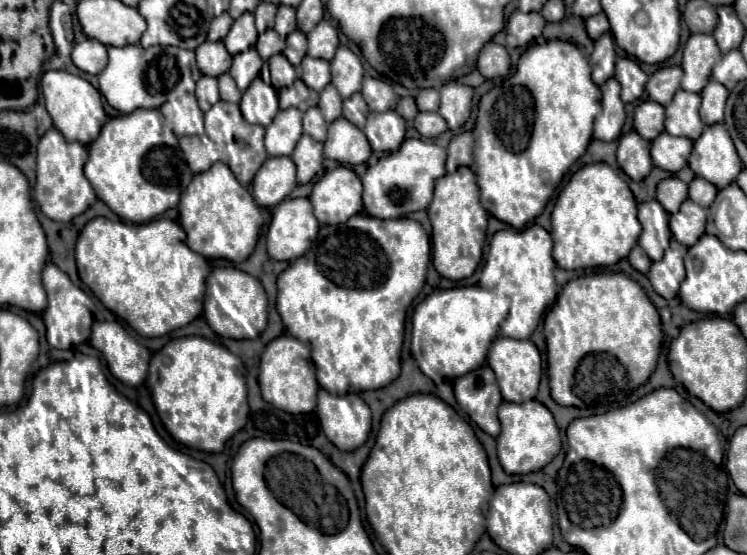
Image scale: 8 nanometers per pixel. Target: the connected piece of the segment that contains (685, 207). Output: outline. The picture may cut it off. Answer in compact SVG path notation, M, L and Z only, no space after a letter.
M684 200L680 210L670 216L670 230L684 246L694 246L706 228L706 210L692 200Z

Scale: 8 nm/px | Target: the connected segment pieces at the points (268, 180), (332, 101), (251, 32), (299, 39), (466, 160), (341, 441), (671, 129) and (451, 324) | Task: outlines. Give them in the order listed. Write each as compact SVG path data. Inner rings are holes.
M268 158L256 172L252 182L252 196L258 206L274 208L296 186L296 164L292 158Z
M328 84L328 86L320 92L318 108L322 110L322 114L324 114L324 118L326 118L328 124L342 116L342 98L340 98L338 90L336 90L332 84Z
M242 14L232 24L228 36L224 38L224 44L226 44L230 54L240 54L240 52L252 48L256 44L256 38L258 38L258 32L256 32L252 14Z
M296 30L286 38L286 50L282 52L292 66L298 66L302 62L302 58L306 56L306 36Z
M462 132L454 136L448 144L448 160L446 160L446 170L454 172L460 166L470 166L472 164L472 150L474 150L474 136L472 132Z
M320 388L316 414L326 438L340 450L360 448L370 434L372 414L358 394L334 396Z
M678 90L676 98L666 106L666 132L672 136L686 136L690 140L696 140L704 130L698 108L700 94Z
M458 286L426 296L412 314L411 354L421 372L436 384L440 376L452 380L482 366L508 308L510 300L498 288Z

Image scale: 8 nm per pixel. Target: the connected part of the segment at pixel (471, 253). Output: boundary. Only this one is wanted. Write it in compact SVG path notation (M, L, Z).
M460 168L454 174L446 174L436 180L428 218L432 222L432 262L438 274L448 280L472 276L482 258L488 212L480 206L476 176L470 168Z

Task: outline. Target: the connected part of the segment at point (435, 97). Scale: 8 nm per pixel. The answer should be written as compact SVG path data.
M424 88L416 96L416 104L418 104L420 112L438 110L438 106L440 106L440 92L436 88Z

